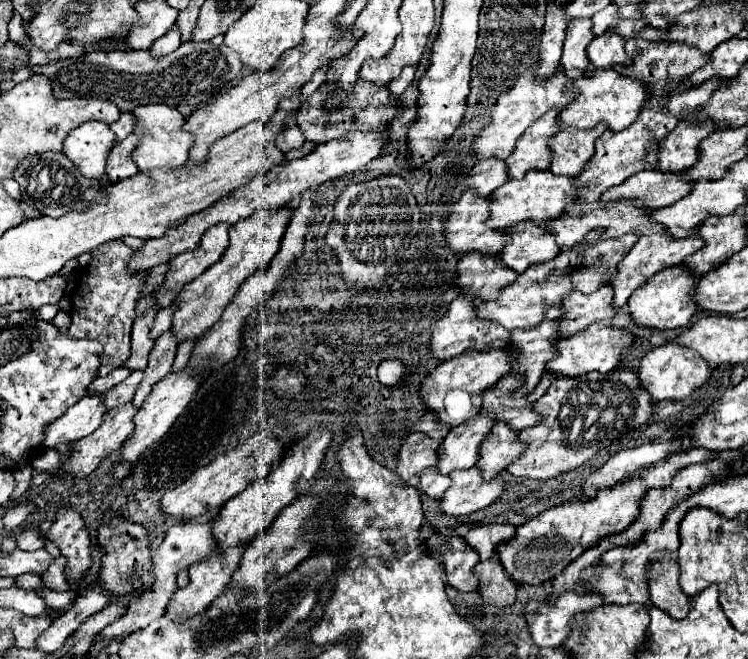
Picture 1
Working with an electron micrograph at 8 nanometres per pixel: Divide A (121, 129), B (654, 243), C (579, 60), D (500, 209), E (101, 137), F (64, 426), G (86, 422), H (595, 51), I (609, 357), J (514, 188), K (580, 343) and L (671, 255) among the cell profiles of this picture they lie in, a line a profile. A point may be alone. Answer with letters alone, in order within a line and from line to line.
A
B L
C
D J
E
F G
H
I K

